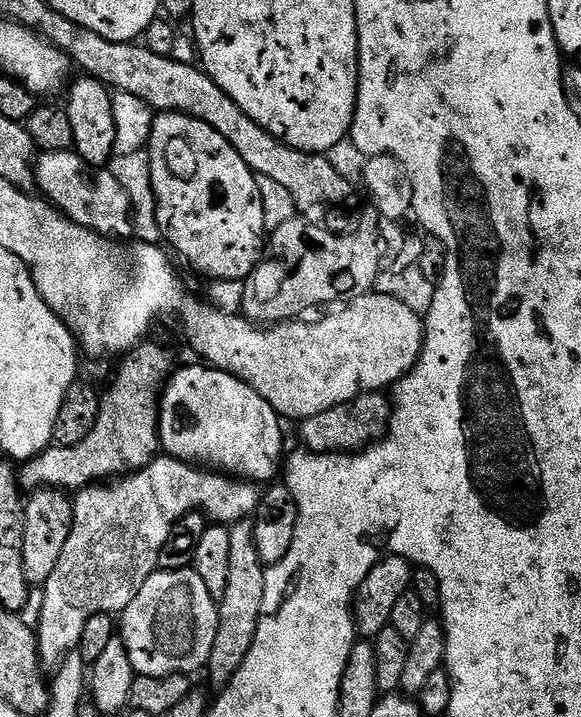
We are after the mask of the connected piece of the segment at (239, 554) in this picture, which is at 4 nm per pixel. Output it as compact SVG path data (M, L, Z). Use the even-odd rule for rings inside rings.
M251 519L241 520L239 524L230 528L230 582L226 584L226 594L219 597L220 625L218 638L214 640L214 650L208 659L207 675L212 675L212 680L219 686L227 686L234 678L234 674L246 662L246 654L250 654L250 646L254 646L254 634L258 630L258 622L262 616L262 602L266 590L264 577L266 565L260 561L258 546L256 545L256 525Z

